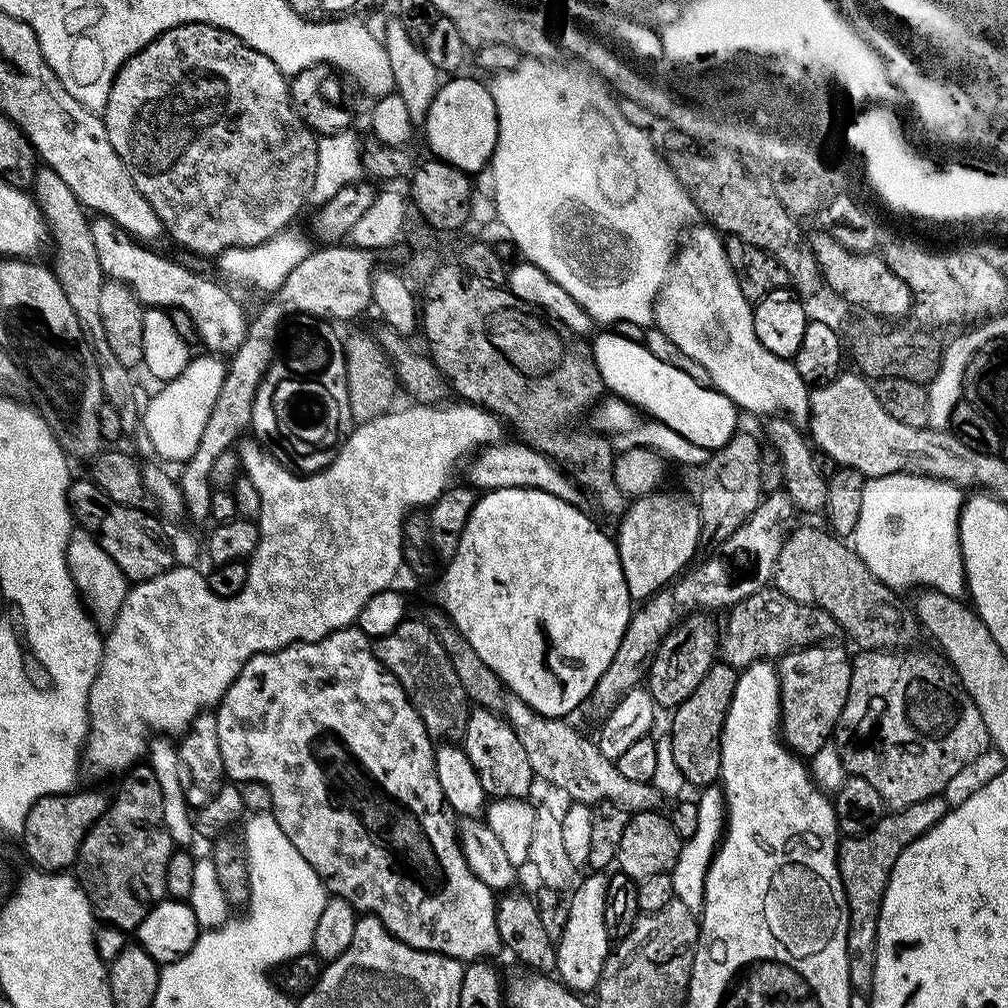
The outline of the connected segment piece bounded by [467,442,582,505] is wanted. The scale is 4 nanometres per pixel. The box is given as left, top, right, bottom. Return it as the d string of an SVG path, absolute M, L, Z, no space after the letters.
M497 442L485 447L471 461L471 464L473 463L472 469L469 470L469 477L467 476L467 479L473 488L477 490L491 490L493 488L537 488L546 494L554 494L554 498L562 498L568 504L579 505L581 503L581 489L578 487L576 481L555 460L545 456L538 449L531 448L529 444L523 442L515 442L516 444L504 443Z

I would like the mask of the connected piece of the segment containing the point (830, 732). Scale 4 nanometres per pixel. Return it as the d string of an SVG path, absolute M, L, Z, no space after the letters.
M836 642L797 648L779 657L780 730L784 743L797 756L810 758L833 739L850 690L852 661L853 657Z

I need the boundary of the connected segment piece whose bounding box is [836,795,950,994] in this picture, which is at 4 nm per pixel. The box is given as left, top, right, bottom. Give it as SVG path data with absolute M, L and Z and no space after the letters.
M943 795L931 796L922 802L914 802L914 806L889 811L866 834L841 839L836 861L848 903L848 969L853 992L868 994L874 986L878 914L882 910L890 870L894 870L898 854L902 854L910 842L930 831L949 810L950 806Z

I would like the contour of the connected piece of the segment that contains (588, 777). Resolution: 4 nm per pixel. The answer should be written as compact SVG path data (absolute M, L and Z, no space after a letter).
M509 695L502 709L508 725L518 734L518 742L526 749L526 758L530 758L533 777L545 780L556 788L561 788L569 797L569 801L578 804L601 804L604 800L614 802L629 812L651 812L659 809L660 792L655 783L634 782L622 775L615 760L602 754L599 743L595 739L587 740L569 721L555 716L538 714L522 698Z

